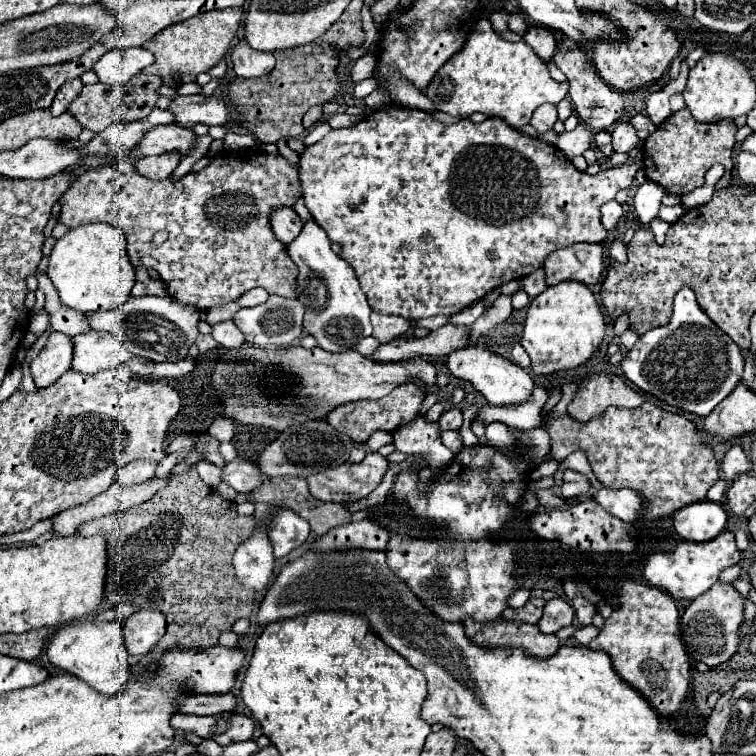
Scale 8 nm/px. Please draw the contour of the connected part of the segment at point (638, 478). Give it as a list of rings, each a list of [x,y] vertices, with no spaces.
[[[649,401],[635,409],[607,407],[603,415],[587,423],[575,421],[569,415],[557,417],[543,411],[541,427],[545,427],[551,437],[551,459],[563,461],[569,453],[581,449],[601,485],[609,489],[627,487],[647,499],[651,507],[645,509],[645,515],[636,524],[639,530],[663,515],[673,515],[681,507],[703,501],[707,489],[719,479],[719,465],[703,439],[705,435],[683,415],[665,411]]]

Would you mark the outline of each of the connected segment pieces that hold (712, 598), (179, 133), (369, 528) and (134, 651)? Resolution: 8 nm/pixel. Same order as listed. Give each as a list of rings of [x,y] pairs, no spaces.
[[[717,581],[707,593],[689,603],[681,617],[681,639],[693,661],[701,661],[709,667],[717,667],[729,661],[739,649],[739,627],[743,623],[745,599],[731,583]]]
[[[167,125],[167,127],[155,127],[147,131],[143,141],[135,147],[131,159],[141,159],[147,155],[161,155],[177,151],[181,155],[189,155],[189,151],[195,145],[197,135],[193,131],[187,131],[183,127]]]
[[[367,519],[367,521],[349,523],[349,525],[331,529],[331,533],[327,533],[323,539],[313,543],[313,549],[335,551],[335,549],[347,549],[347,547],[367,547],[367,549],[383,551],[389,539],[391,539],[391,533],[385,527]]]
[[[141,609],[125,623],[125,647],[131,657],[147,655],[165,635],[165,615],[157,609]]]

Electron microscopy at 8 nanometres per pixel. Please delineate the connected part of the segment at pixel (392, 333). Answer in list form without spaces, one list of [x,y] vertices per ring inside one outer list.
[[[371,313],[371,323],[373,326],[372,336],[378,338],[381,344],[389,343],[391,339],[403,335],[409,331],[411,323],[407,319],[399,319],[399,317],[391,317],[391,315],[379,315],[379,313]]]

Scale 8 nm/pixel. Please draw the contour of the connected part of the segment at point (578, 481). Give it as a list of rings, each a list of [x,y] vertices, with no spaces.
[[[567,469],[563,477],[563,487],[561,487],[561,497],[563,499],[573,499],[573,497],[583,497],[589,491],[589,479],[577,471]]]

